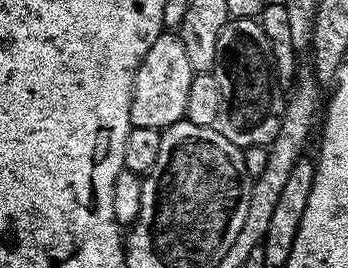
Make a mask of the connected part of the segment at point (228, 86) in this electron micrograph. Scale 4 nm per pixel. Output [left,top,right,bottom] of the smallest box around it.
[213,19,285,149]

